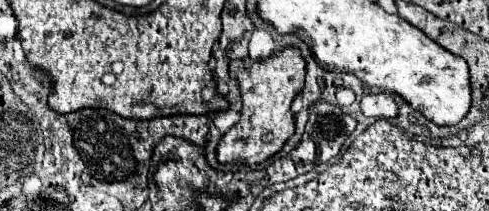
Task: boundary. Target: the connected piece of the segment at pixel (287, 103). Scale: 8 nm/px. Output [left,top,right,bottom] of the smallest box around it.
[217,48,305,164]

